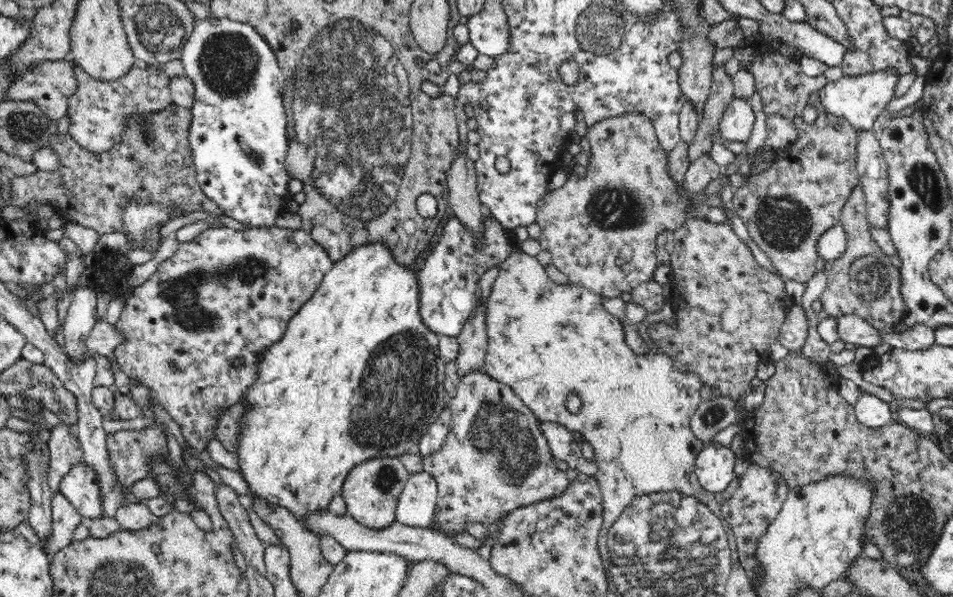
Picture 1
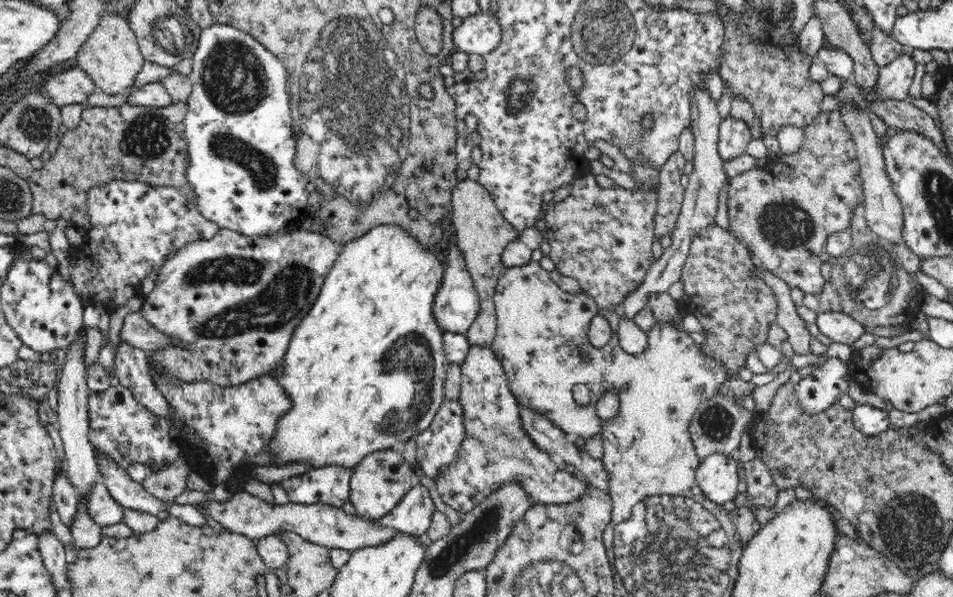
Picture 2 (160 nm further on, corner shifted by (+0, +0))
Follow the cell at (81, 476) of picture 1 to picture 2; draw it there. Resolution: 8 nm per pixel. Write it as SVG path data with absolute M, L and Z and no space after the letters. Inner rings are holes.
M98 480L87 504L87 510L92 515L94 522L103 527L123 523L124 509L112 498L108 488Z

